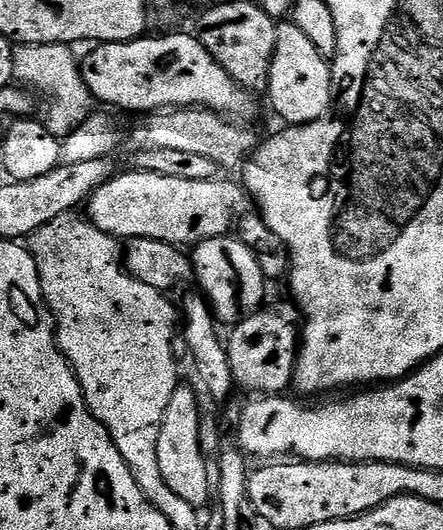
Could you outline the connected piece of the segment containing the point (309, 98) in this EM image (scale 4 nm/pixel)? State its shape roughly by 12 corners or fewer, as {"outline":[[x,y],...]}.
{"outline":[[291,20],[277,25],[266,98],[288,126],[332,106],[332,68]]}

